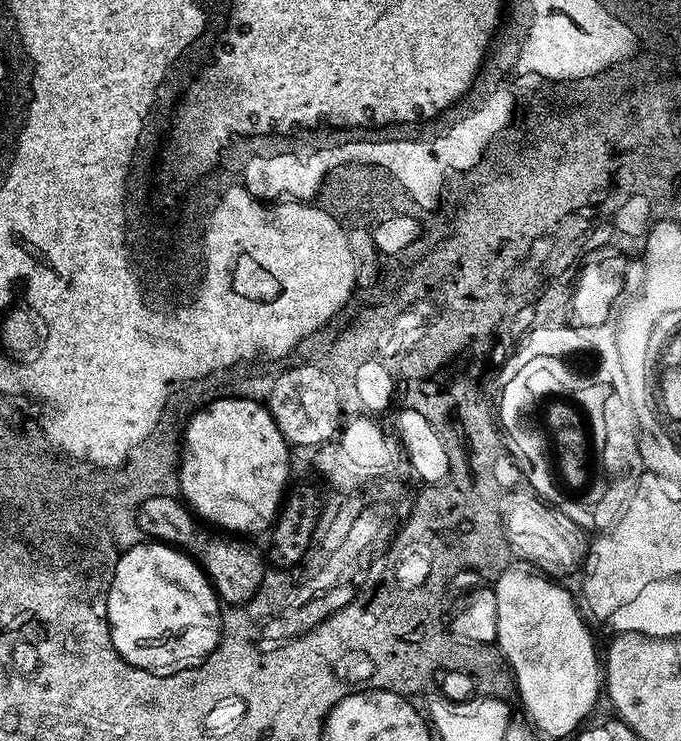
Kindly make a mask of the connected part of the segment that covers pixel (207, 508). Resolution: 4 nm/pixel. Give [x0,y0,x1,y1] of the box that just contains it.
[179,397,290,534]

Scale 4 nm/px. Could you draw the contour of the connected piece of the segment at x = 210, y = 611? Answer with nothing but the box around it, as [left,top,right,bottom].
[111,542,222,676]

